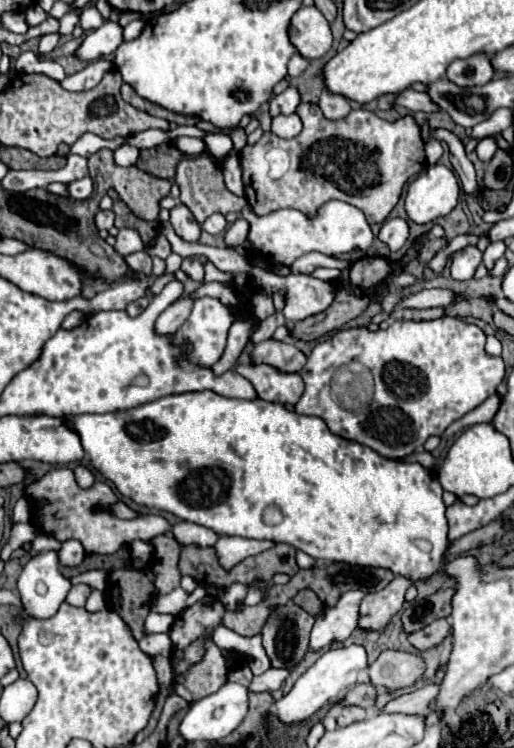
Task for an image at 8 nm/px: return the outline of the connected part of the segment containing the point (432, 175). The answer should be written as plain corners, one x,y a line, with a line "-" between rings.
434,164
422,170
406,192
406,212
416,224
428,224
446,216
460,196
460,186
450,168

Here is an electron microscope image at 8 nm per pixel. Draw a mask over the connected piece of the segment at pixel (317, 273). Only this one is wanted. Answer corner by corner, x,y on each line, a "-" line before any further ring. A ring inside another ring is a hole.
316,268
312,272
312,276
320,278
320,280
328,280
328,282
334,284
340,278
340,270
336,270
336,268

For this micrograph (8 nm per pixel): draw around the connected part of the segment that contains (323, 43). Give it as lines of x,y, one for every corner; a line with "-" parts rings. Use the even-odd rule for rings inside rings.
302,6
290,22
290,42
306,60
324,56
332,46
332,32
316,6

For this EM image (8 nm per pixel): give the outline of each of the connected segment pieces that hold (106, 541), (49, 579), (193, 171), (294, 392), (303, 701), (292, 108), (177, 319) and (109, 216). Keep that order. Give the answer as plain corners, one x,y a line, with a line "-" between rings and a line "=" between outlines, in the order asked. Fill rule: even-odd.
58,468
48,472
42,480
36,480
28,486
28,496
34,502
34,516
40,532
52,534
60,542
76,538
82,542
88,554
114,554
124,544
132,544
134,540
150,540
170,530
170,524
162,516
120,520
114,518
110,512
92,512
96,504
108,506
116,502
112,488
104,482
94,482
90,488
80,488
70,468
=
48,550
32,556
18,578
18,590
24,604
24,614
50,618
58,612
70,590
68,578
58,570
58,552
=
206,154
192,158
192,160
184,160
178,164
176,170
176,178
174,182
180,188
180,202
186,204
190,208
190,212
194,214
196,222
202,224
208,216
220,212
220,214
228,214
228,212
240,212
248,202
246,198
240,198
236,194
232,194
226,186
224,186
224,176
222,176
222,168
220,164
216,164
212,158
208,158
=
238,364
234,370
248,378
254,384
258,396
268,402
296,404
304,392
304,382
300,374
282,374
266,364
260,366
=
350,644
350,646
342,646
342,648
330,648
326,650
312,668
308,668
294,684
294,688
276,702
278,714
282,722
302,722
308,720
314,712
318,712
324,704
328,704
330,700
338,698
346,688
354,686
360,678
362,672
368,668
368,654
364,650
364,646
360,644
=
288,86
282,94
278,94
270,100
270,116
292,114
292,112
296,112
298,104
300,104
300,92
294,86
=
184,294
182,298
178,298
174,304
170,304
156,320
156,332
158,334
174,334
178,330
178,326
182,326
182,322
190,316
194,298
190,294
=
100,210
96,214
96,226
100,230
110,230
114,226
114,212
112,210

